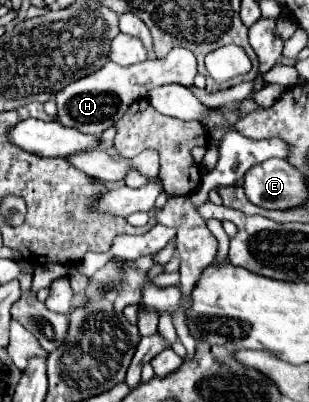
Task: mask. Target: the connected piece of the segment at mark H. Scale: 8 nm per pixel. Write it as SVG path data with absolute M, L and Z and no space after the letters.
M173 48L165 58L161 60L145 60L135 66L119 66L115 62L107 62L101 70L97 70L93 76L79 78L71 82L67 88L57 92L57 116L63 126L75 128L85 134L101 134L109 126L113 126L127 108L135 100L143 100L145 94L163 84L181 84L185 88L193 86L193 78L197 76L197 60L195 56L185 48Z

